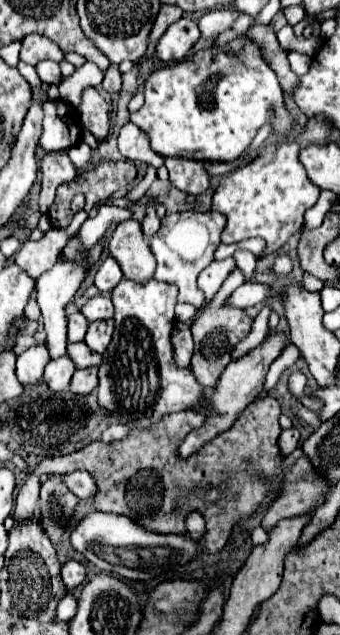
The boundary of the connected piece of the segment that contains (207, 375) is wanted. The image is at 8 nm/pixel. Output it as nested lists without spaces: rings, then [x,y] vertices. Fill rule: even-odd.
[[[235,267],[231,271],[231,275],[225,279],[225,283],[221,285],[219,293],[213,297],[211,305],[203,309],[201,317],[191,325],[191,331],[193,331],[193,341],[195,341],[195,351],[193,351],[193,359],[191,359],[191,371],[193,375],[197,377],[197,381],[211,389],[215,387],[215,381],[219,379],[219,375],[223,373],[223,369],[227,367],[227,363],[231,361],[231,349],[233,345],[237,345],[243,337],[247,337],[249,329],[251,329],[251,319],[245,315],[245,311],[241,309],[225,309],[223,303],[225,299],[241,285],[245,283],[245,275],[239,267]]]

